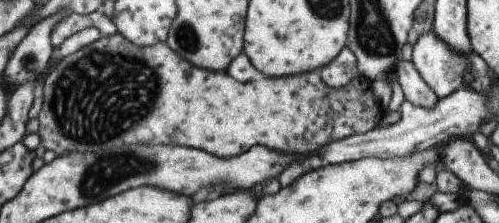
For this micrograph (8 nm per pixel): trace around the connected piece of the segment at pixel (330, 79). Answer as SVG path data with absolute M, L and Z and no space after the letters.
M344 45L340 52L318 70L322 82L330 88L347 85L354 77L359 76L356 68L354 54Z

